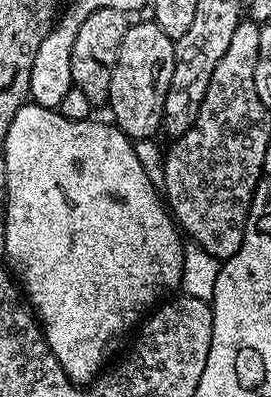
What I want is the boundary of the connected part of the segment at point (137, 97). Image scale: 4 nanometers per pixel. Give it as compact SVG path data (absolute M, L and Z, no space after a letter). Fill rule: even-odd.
M145 20L130 24L123 36L123 44L119 44L119 60L111 76L111 92L107 106L108 109L113 109L112 121L117 129L122 130L131 140L152 139L161 130L163 106L167 104L167 88L171 88L171 72L175 68L174 43L174 39L169 38L163 28L159 28L151 20Z

